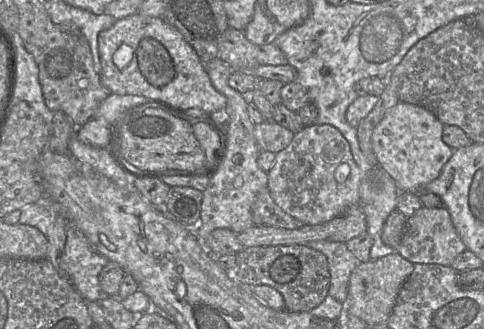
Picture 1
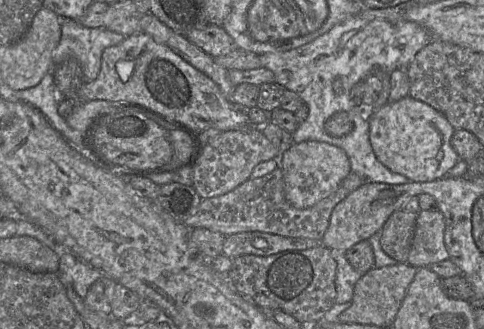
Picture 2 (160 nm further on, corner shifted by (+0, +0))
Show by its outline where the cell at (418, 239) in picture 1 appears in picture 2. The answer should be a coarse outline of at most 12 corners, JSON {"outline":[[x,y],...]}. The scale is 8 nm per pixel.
{"outline":[[420,210],[407,263],[449,258],[441,211]]}

